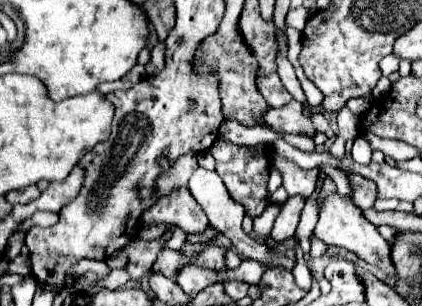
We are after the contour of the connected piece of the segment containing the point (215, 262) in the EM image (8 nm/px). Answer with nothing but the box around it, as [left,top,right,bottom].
[192,243,226,269]

